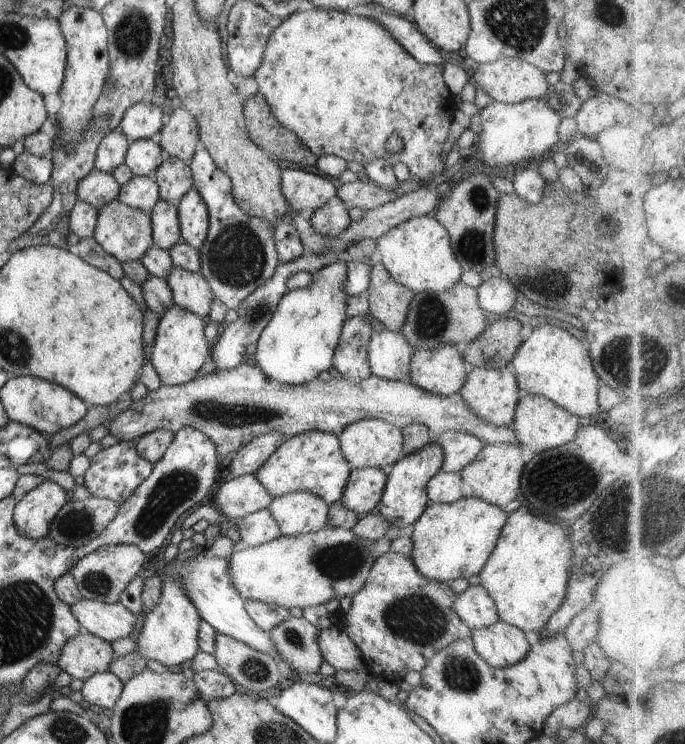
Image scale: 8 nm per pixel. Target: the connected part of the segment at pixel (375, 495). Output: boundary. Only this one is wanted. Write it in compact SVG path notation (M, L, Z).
M353 468L346 481L341 503L356 514L372 513L382 498L386 481L387 475L379 468Z

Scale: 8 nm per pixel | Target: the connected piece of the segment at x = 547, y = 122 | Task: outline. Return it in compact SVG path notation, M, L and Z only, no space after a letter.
M528 99L516 104L506 104L498 101L479 110L482 123L482 132L478 135L476 150L480 163L484 164L486 171L491 168L510 168L514 169L519 162L530 162L549 155L549 150L558 142L558 128L562 117L546 101L546 99Z

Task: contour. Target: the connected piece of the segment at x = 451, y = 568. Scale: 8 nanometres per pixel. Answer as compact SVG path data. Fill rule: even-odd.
M463 496L453 503L429 504L422 516L414 523L412 542L414 548L409 556L420 574L436 582L452 582L456 578L469 578L484 568L500 538L507 521L506 512L496 504L472 496Z

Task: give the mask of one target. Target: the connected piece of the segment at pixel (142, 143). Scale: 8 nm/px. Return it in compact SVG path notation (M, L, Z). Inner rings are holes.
M148 138L130 143L125 163L132 170L133 176L152 176L165 159L166 155L161 145Z

